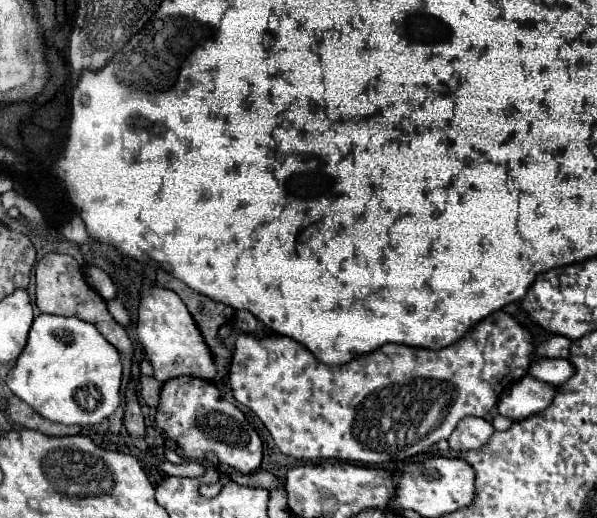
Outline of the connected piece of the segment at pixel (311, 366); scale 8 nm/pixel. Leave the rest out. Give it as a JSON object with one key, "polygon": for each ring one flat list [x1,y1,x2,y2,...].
{"polygon":[[494,311,476,323,468,335,444,349,430,351,406,345,384,345,340,367,320,363,304,345,284,335,240,335,228,377,236,401,260,417,284,455,302,461,340,459,372,465,394,459,404,461,426,453,440,439,448,439,460,419,468,415,486,417,500,393,528,373,532,351,530,333,514,317]]}

